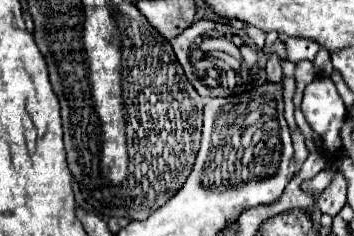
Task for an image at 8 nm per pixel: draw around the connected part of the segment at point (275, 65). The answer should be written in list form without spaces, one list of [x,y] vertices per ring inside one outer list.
[[[271,52],[269,54],[269,60],[267,60],[267,78],[271,80],[271,82],[281,82],[281,78],[283,78],[283,74],[281,74],[281,64],[279,64],[279,56],[275,54],[275,52]]]

